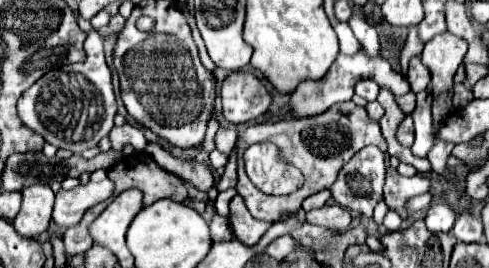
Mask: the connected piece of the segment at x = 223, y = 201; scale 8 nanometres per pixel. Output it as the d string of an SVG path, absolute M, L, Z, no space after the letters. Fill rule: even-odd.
M235 188L227 189L227 191L223 191L223 193L219 193L217 195L217 199L215 199L215 209L217 209L217 213L221 215L221 217L229 217L229 201L231 201L231 197L235 195L237 191Z

